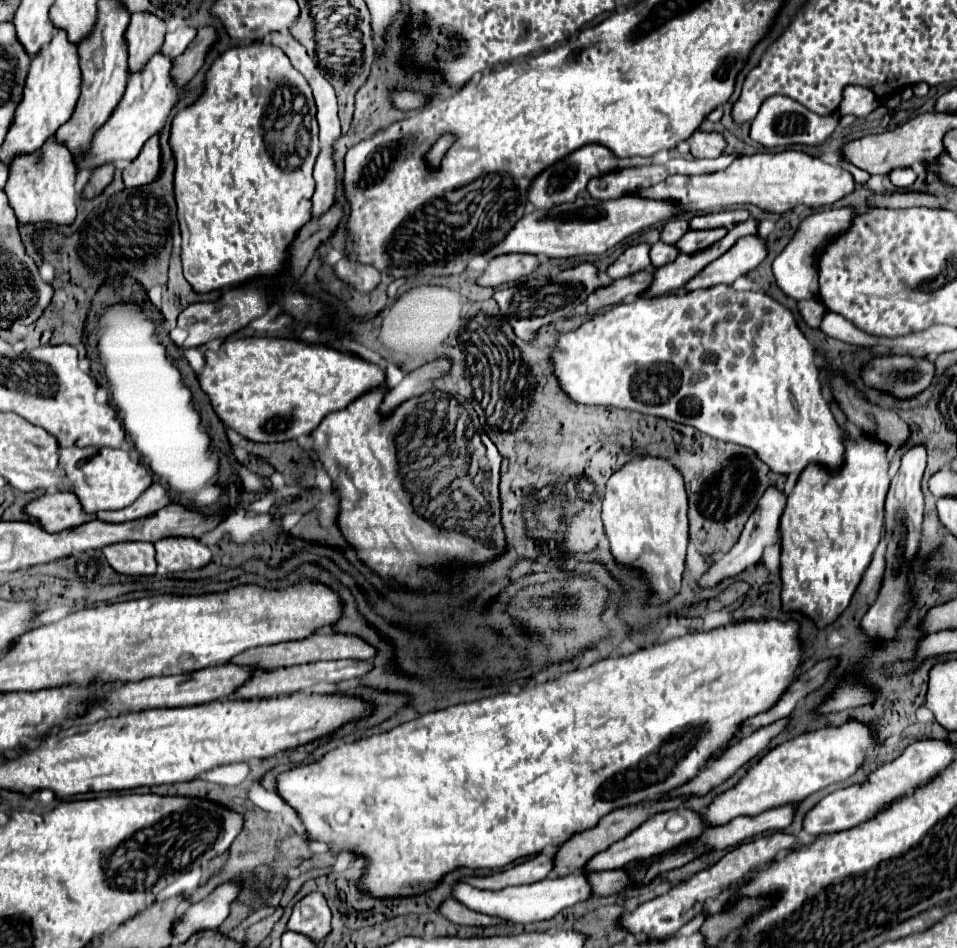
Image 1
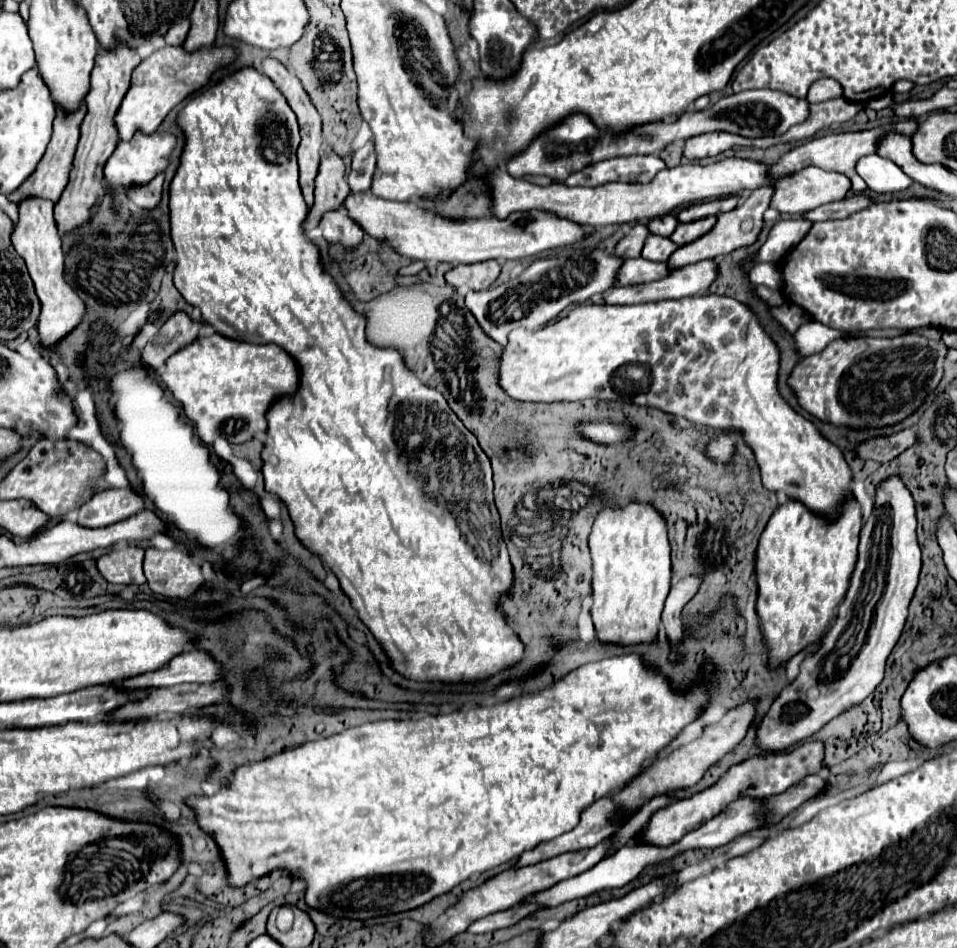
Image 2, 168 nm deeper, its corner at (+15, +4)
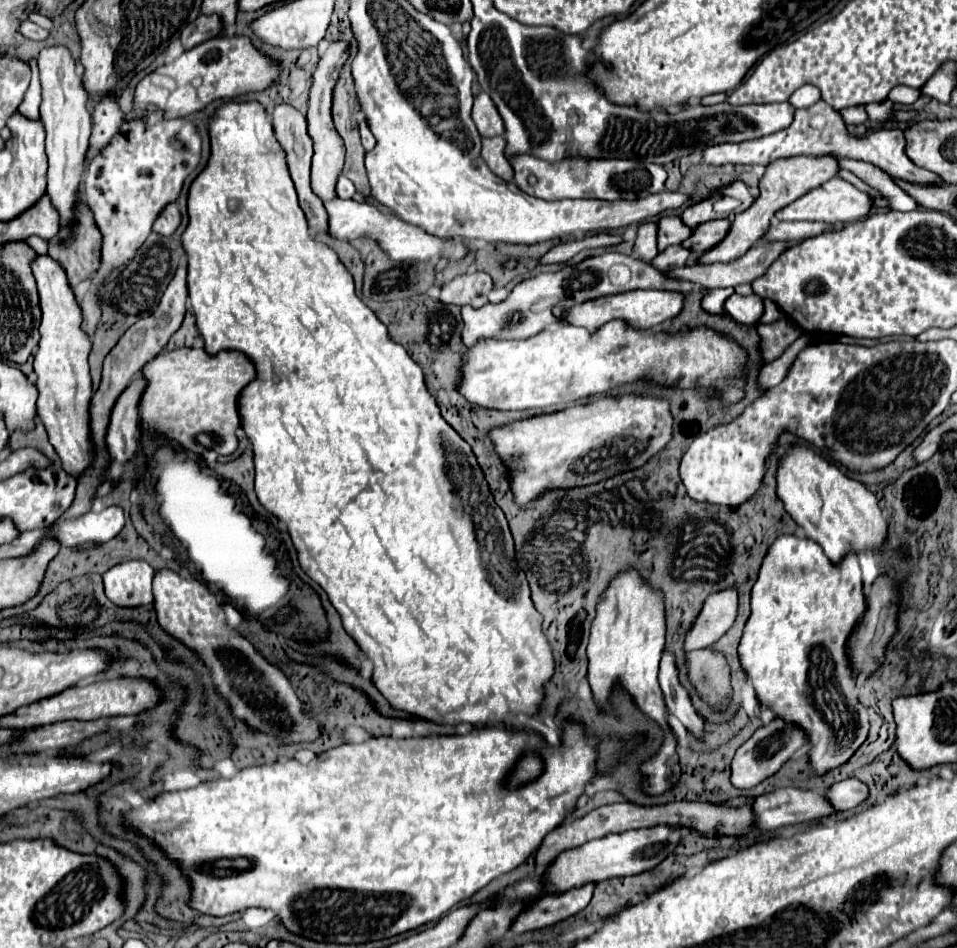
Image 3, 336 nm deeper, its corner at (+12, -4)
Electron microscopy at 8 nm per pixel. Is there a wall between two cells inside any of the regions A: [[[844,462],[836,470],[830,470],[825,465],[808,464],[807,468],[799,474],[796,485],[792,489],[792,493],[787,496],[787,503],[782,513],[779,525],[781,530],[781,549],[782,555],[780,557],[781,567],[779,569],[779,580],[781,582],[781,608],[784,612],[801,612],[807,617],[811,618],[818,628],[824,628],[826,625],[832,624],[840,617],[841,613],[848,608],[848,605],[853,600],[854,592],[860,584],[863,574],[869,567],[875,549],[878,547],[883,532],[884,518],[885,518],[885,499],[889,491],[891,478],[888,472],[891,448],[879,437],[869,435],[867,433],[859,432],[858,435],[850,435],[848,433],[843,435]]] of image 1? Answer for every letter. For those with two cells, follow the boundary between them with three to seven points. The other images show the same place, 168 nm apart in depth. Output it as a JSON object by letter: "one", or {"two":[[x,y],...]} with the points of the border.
{"A":"one"}

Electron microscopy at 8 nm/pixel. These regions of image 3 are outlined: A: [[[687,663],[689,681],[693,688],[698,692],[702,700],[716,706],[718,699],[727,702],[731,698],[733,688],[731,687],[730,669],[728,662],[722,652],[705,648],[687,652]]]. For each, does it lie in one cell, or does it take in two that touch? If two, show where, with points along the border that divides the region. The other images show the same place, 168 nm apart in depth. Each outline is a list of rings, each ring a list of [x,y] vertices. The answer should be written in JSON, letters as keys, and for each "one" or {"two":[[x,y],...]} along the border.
{"A":"one"}

